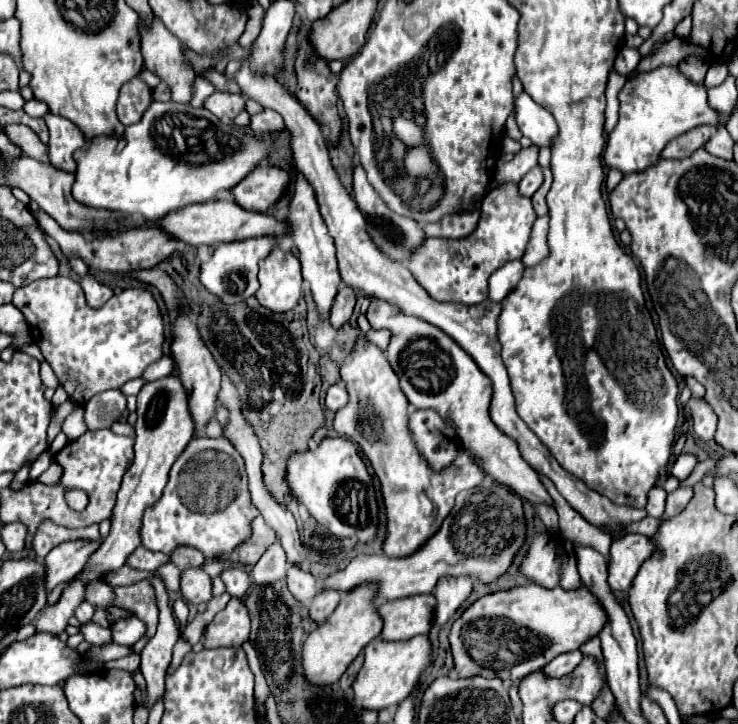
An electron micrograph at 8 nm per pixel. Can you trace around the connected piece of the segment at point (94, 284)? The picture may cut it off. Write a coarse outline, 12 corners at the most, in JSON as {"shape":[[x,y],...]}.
{"shape":[[80,258],[70,266],[80,276],[86,302],[100,308],[114,294],[88,274],[88,266]]}

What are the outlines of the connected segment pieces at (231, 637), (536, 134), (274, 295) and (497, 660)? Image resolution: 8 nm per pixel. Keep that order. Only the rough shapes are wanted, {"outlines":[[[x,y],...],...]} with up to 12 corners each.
{"outlines":[[[230,598],[208,624],[204,648],[242,646],[250,616]],[[528,94],[516,98],[520,132],[536,146],[552,148],[558,134],[548,110]],[[278,246],[260,262],[256,298],[272,312],[302,296],[300,260]],[[584,586],[478,598],[448,640],[460,678],[510,684],[598,636]]]}

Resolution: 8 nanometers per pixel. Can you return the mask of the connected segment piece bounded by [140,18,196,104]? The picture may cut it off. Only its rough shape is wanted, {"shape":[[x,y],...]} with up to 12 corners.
{"shape":[[154,18],[140,28],[144,66],[190,104],[196,72],[176,36]]}

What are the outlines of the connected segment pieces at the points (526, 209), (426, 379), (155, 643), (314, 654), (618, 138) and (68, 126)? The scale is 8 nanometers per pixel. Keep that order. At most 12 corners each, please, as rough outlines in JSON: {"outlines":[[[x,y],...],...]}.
{"outlines":[[[516,182],[472,234],[424,238],[406,266],[434,300],[476,306],[536,218]],[[394,304],[366,316],[408,402],[460,434],[484,474],[552,504],[492,424],[492,382],[446,332]],[[162,578],[148,580],[160,608],[158,630],[140,654],[148,708],[164,696],[164,678],[178,642]],[[376,588],[348,592],[308,634],[302,670],[332,684],[380,634]],[[670,66],[620,90],[604,162],[624,174],[720,124],[706,88]],[[48,112],[50,164],[74,172],[72,154],[84,148],[74,122]]]}

